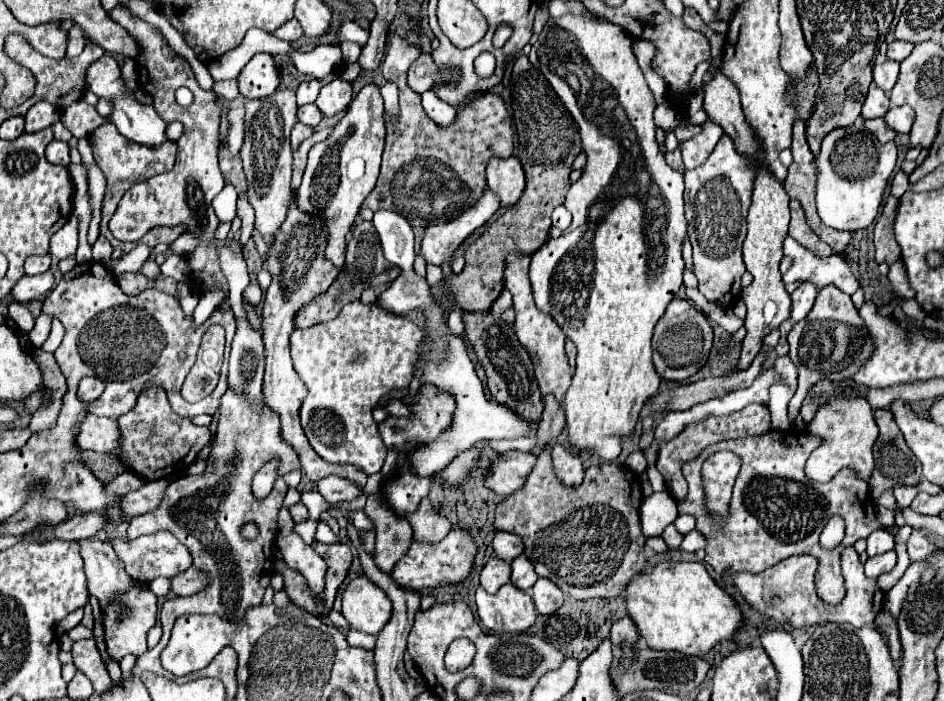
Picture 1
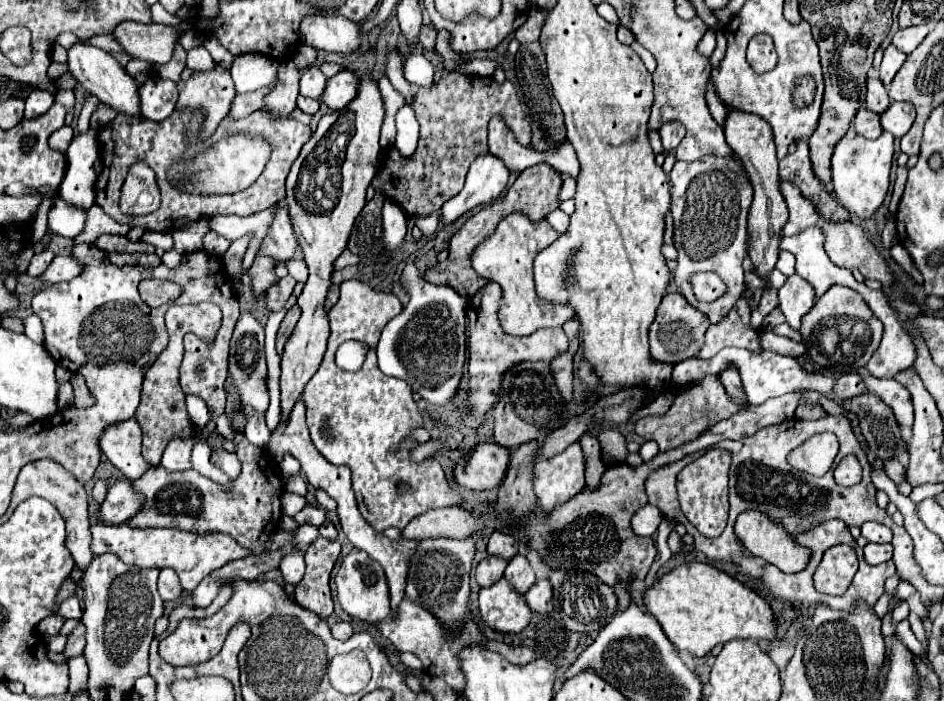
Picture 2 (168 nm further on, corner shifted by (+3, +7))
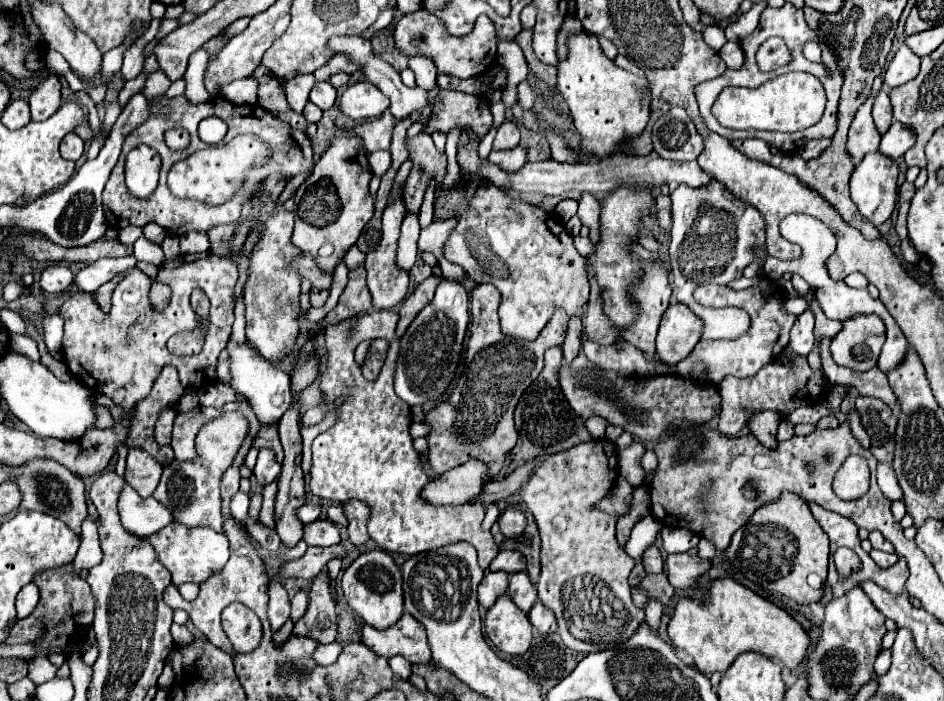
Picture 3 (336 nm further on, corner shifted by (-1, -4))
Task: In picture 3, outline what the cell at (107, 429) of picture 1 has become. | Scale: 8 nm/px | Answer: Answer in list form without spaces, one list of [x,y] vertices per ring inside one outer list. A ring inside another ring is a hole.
[[[131,448],[129,450],[125,478],[141,498],[153,496],[153,492],[159,484],[161,472],[163,472],[163,466],[153,456],[143,452],[141,448]]]

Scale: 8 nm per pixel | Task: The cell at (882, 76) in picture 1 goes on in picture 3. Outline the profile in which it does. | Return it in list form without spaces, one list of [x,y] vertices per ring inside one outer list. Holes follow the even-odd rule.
[[[901,44],[885,72],[883,84],[887,88],[895,88],[895,86],[901,86],[901,84],[913,80],[919,74],[919,64],[921,64],[921,58],[915,56],[915,52],[911,52],[911,48],[907,44]]]

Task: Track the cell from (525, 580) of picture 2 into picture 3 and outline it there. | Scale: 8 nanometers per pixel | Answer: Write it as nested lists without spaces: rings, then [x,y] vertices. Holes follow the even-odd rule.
[[[519,572],[509,576],[509,590],[507,596],[515,602],[515,606],[519,606],[525,614],[529,614],[531,606],[537,600],[537,588],[535,584],[529,580],[527,572]]]

